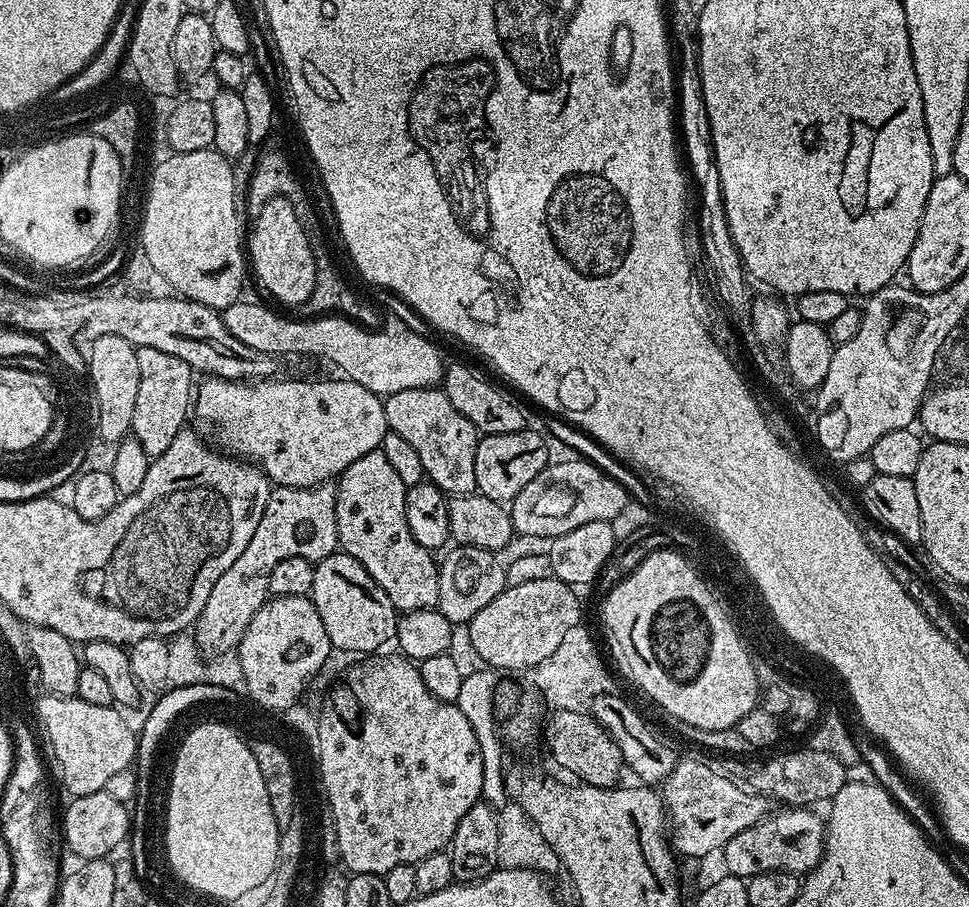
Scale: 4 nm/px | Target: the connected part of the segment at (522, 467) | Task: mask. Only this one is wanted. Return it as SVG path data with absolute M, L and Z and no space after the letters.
M526 427L514 434L481 435L477 439L474 450L474 478L479 495L491 500L510 502L532 479L538 478L543 468L548 467L550 457L548 444L544 441L545 433L532 431L531 427Z

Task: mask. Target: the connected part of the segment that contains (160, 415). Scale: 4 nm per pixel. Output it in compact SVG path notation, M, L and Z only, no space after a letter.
M137 347L138 354L138 398L134 402L134 418L131 435L146 450L149 458L161 456L170 442L185 431L184 419L189 419L194 404L193 368L181 358L153 347Z

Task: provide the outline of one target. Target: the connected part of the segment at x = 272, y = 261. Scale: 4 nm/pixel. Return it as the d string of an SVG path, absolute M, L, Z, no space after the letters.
M284 196L263 201L259 208L256 221L250 224L250 239L246 244L251 271L252 268L256 271L261 286L277 300L277 305L303 306L314 290L316 272L309 229L304 229L305 221L298 218L294 206Z

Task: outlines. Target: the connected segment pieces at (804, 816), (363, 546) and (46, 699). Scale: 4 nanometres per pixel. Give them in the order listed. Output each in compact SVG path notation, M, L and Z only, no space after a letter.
M788 806L775 816L769 814L764 819L758 821L754 826L734 834L730 842L722 850L724 864L727 875L730 876L757 876L763 872L795 872L797 874L807 874L820 865L820 859L824 853L824 837L826 835L826 824L823 819L815 816L815 811L804 806Z
M383 450L370 454L362 454L358 462L350 462L350 466L338 477L336 490L336 517L338 518L339 547L349 552L362 566L366 566L366 574L386 590L386 598L396 608L397 613L417 612L423 608L436 608L440 602L440 569L437 557L426 546L418 546L414 542L414 534L410 534L410 526L406 526L406 494L409 485L398 478L392 469Z
M44 694L37 699L35 719L40 719L44 732L48 735L48 744L56 755L56 764L60 767L60 776L64 779L64 788L72 792L73 797L103 792L106 782L118 771L131 769L132 759L138 756L138 736L132 728L116 713L115 707L94 706L91 702L82 702L76 696L54 696Z

